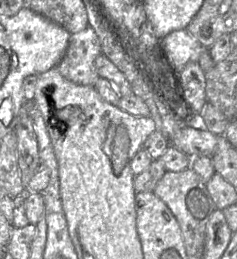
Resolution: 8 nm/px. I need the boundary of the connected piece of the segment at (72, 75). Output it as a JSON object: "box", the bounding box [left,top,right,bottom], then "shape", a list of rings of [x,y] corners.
{"box":[57,26,102,87],"shape":[[[92,26],[71,34],[65,55],[57,65],[67,80],[83,86],[95,87],[100,78],[94,61],[102,53],[98,35]]]}

